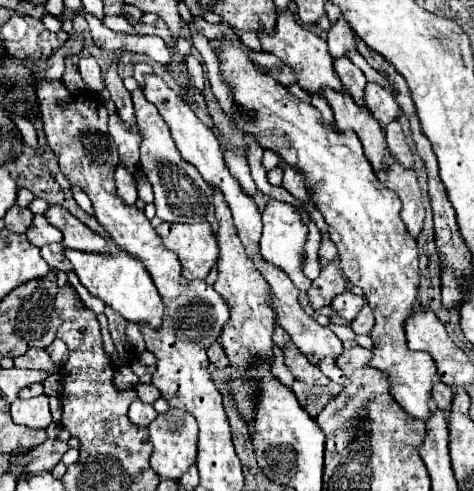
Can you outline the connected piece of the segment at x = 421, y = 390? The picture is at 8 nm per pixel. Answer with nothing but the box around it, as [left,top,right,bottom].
[217,30,437,420]

